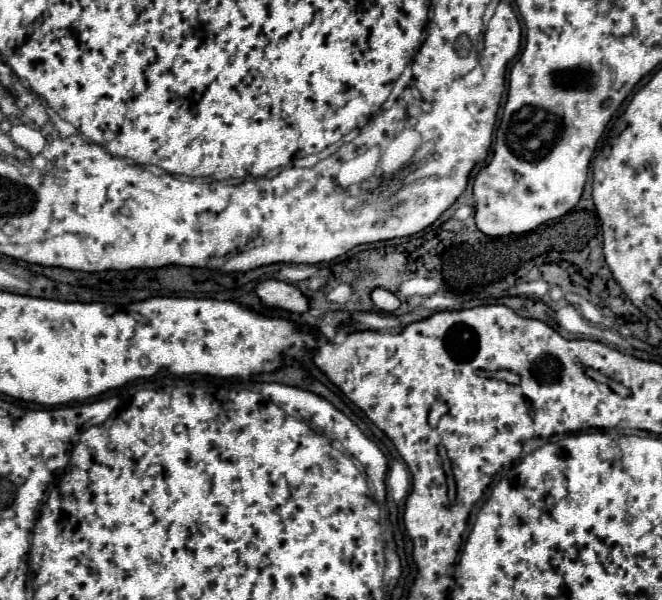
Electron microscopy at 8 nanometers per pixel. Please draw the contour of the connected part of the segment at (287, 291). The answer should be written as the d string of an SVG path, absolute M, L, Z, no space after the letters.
M264 281L256 287L256 293L266 307L280 307L290 313L304 313L310 307L310 299L290 283Z

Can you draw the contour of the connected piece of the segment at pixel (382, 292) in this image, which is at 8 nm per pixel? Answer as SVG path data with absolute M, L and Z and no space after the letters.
M374 289L372 293L370 293L370 299L372 299L372 303L380 309L380 311L384 311L384 313L394 313L398 307L400 307L400 301L398 301L398 297L392 293L392 291L388 291L388 289Z

